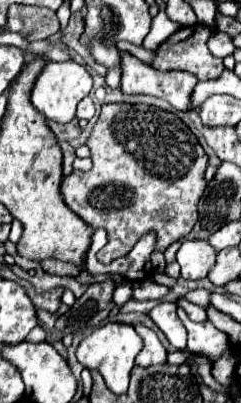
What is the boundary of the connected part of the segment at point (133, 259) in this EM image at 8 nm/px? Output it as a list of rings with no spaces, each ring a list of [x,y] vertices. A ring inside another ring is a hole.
[[[95,229],[95,235],[93,235],[93,243],[91,243],[91,249],[87,253],[87,263],[85,263],[85,269],[93,275],[97,273],[119,273],[123,275],[125,279],[129,281],[139,281],[139,279],[147,279],[151,277],[153,273],[153,267],[151,267],[151,253],[155,249],[155,231],[149,231],[147,235],[143,235],[137,245],[129,251],[129,255],[125,257],[119,257],[115,259],[113,263],[109,265],[103,265],[97,261],[97,251],[103,247],[103,241],[101,241],[101,233],[103,229]]]

